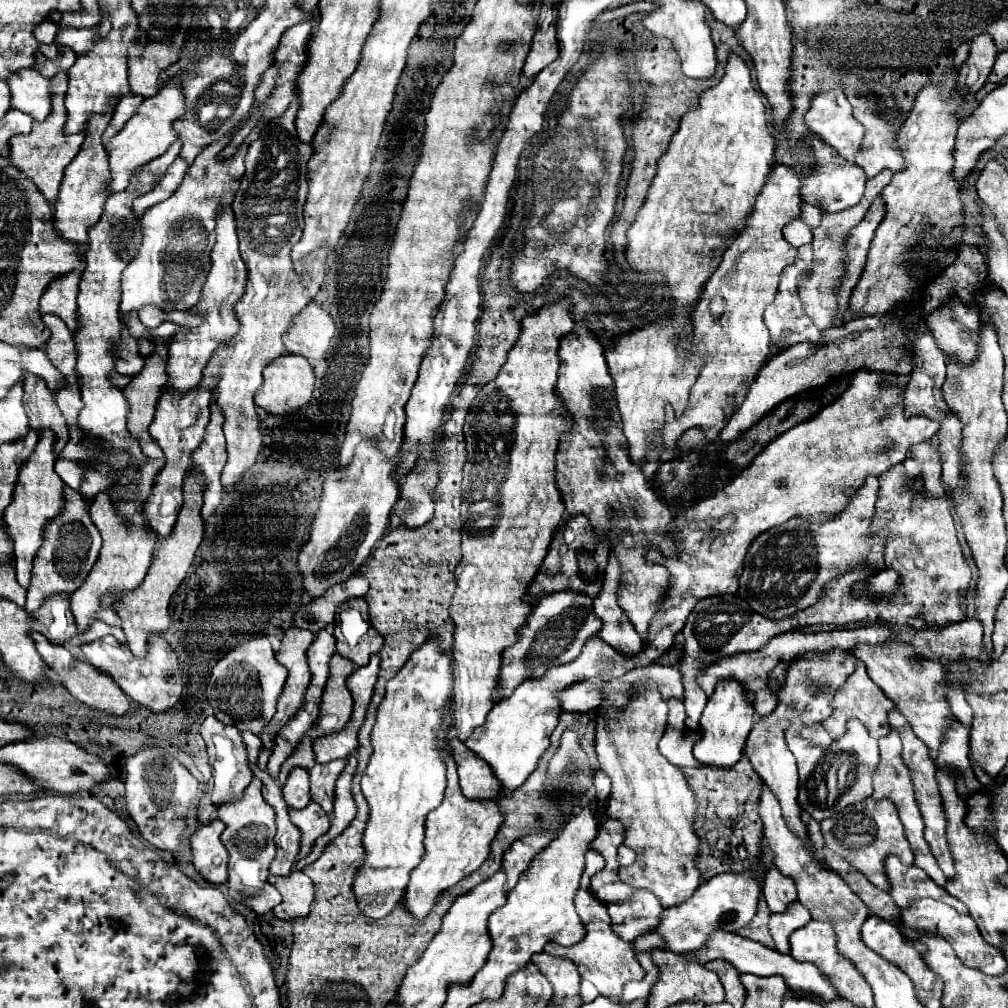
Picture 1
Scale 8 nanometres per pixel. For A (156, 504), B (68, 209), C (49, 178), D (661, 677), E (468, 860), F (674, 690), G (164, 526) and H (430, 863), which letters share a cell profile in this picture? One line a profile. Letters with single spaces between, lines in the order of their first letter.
A G
B
C
D F
E H

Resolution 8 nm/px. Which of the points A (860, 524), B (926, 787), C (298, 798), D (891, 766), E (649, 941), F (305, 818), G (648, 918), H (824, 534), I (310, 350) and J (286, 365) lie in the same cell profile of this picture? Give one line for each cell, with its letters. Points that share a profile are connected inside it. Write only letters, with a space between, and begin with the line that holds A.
A H
B
C
D
E
F
G
I
J

